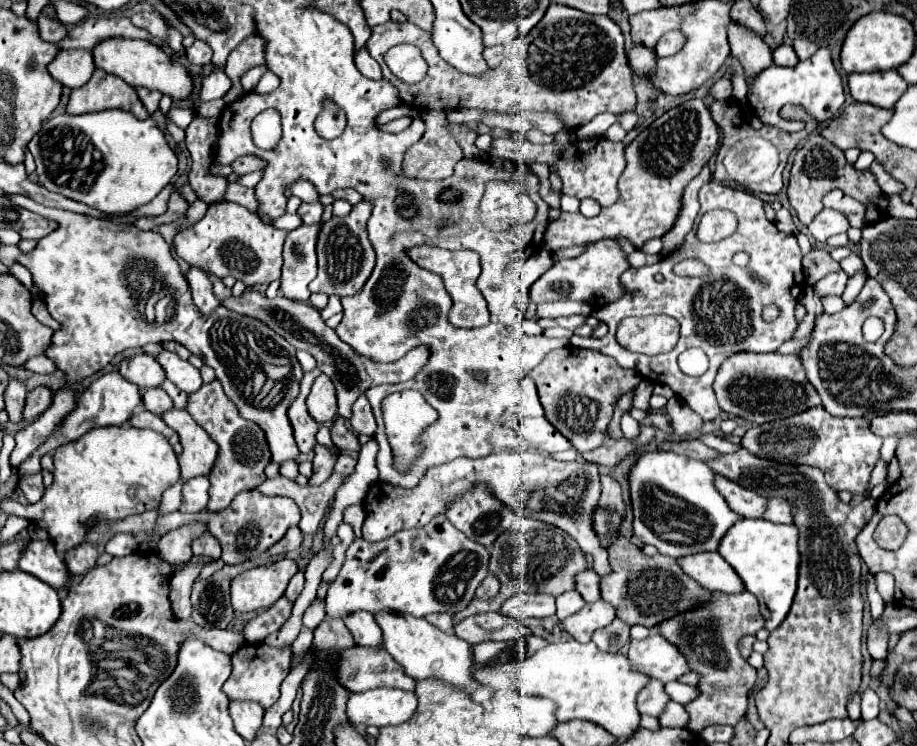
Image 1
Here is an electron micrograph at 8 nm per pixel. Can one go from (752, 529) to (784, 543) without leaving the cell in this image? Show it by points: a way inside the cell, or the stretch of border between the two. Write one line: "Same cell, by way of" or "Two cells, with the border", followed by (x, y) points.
Same cell, by way of (768, 532)

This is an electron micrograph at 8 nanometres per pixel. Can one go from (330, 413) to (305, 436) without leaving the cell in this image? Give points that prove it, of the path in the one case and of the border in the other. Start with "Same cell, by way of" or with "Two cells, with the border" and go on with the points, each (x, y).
Two cells, with the border (319, 425), (308, 412), (305, 401), (313, 381), (321, 373)

